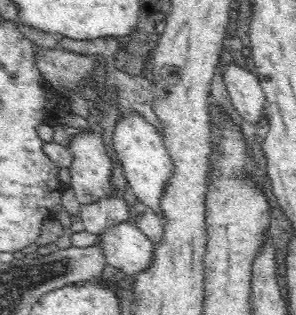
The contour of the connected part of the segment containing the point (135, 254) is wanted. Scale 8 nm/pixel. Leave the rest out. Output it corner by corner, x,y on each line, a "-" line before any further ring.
133,222
111,224
99,238
106,263
129,275
139,275
154,260
154,243

